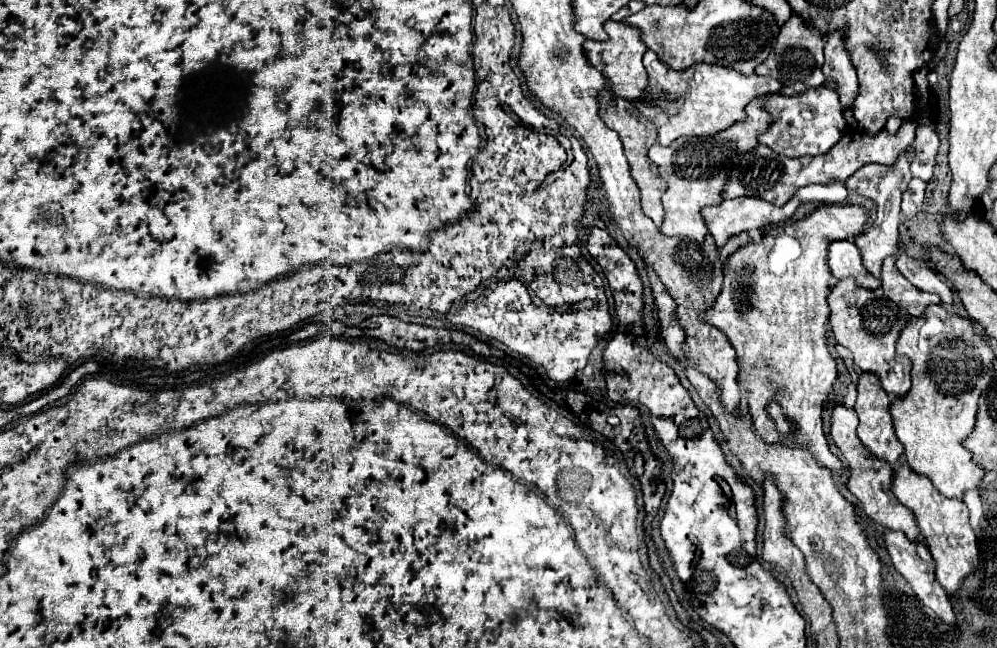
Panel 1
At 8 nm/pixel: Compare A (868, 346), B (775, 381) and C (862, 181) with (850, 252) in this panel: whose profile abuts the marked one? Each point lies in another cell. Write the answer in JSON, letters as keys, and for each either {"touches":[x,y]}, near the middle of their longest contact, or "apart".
{"A":{"touches":[856,283]},"B":{"touches":[826,255]},"C":{"touches":[862,262]}}

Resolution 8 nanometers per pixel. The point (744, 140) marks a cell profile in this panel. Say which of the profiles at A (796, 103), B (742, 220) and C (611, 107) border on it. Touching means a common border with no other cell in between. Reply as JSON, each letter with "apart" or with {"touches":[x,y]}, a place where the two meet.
{"A":{"touches":[769,123]},"B":{"touches":[702,218]},"C":{"touches":[659,178]}}

